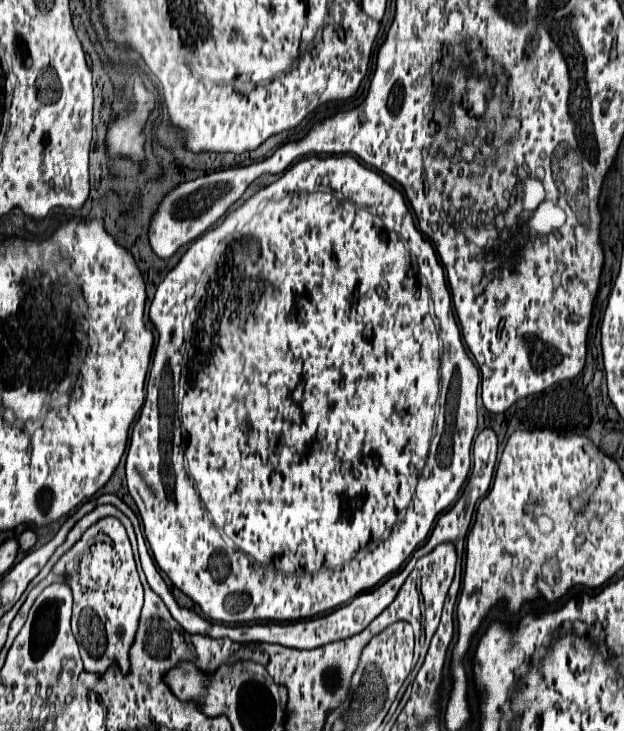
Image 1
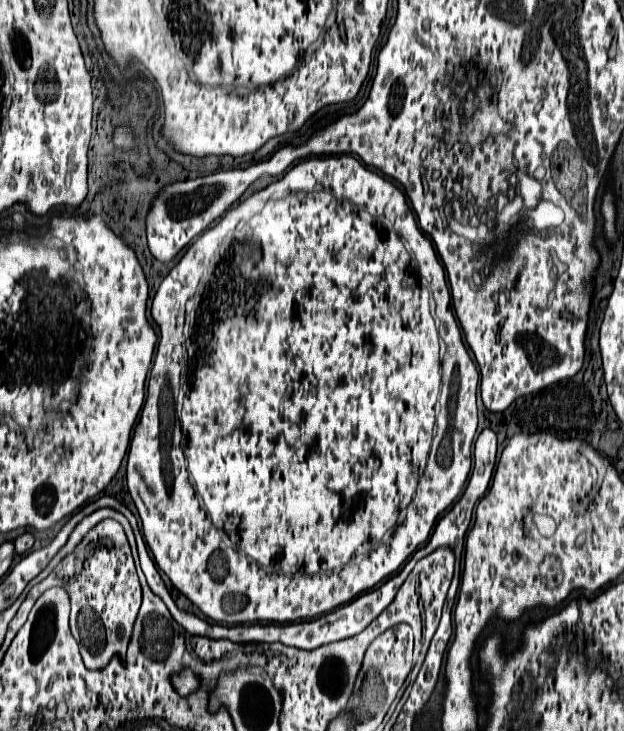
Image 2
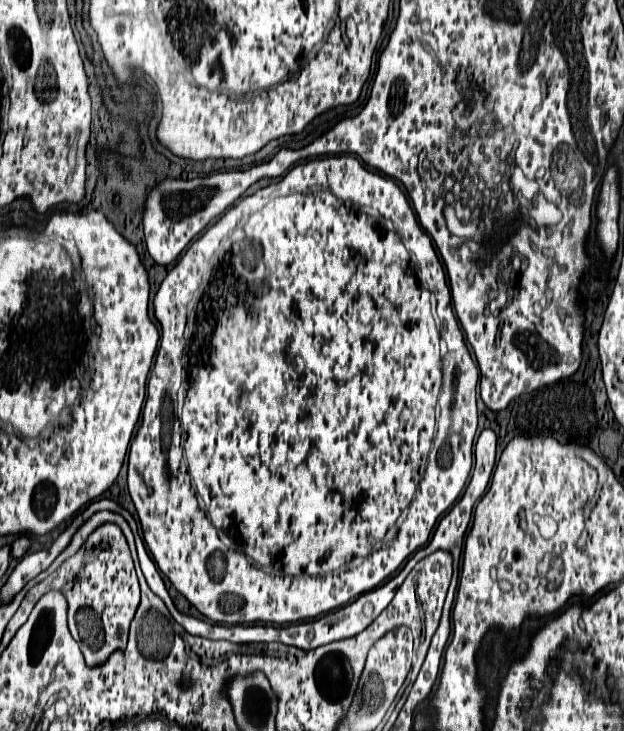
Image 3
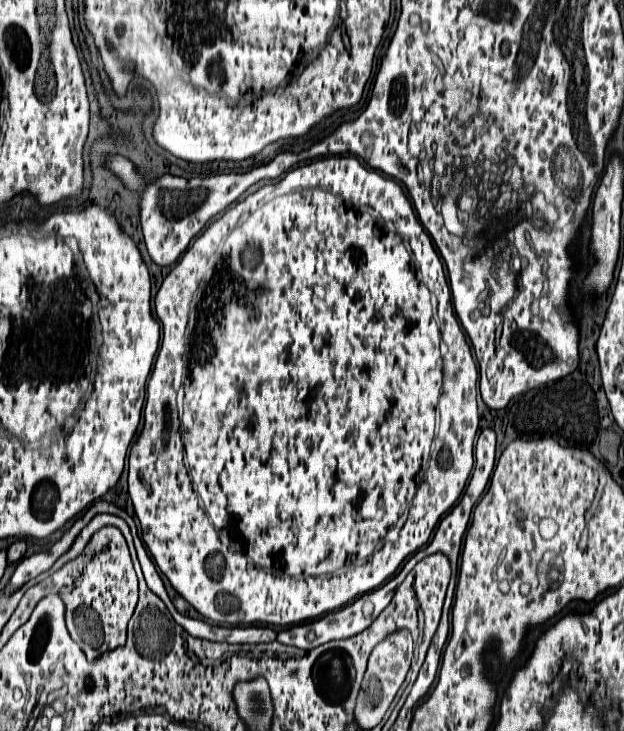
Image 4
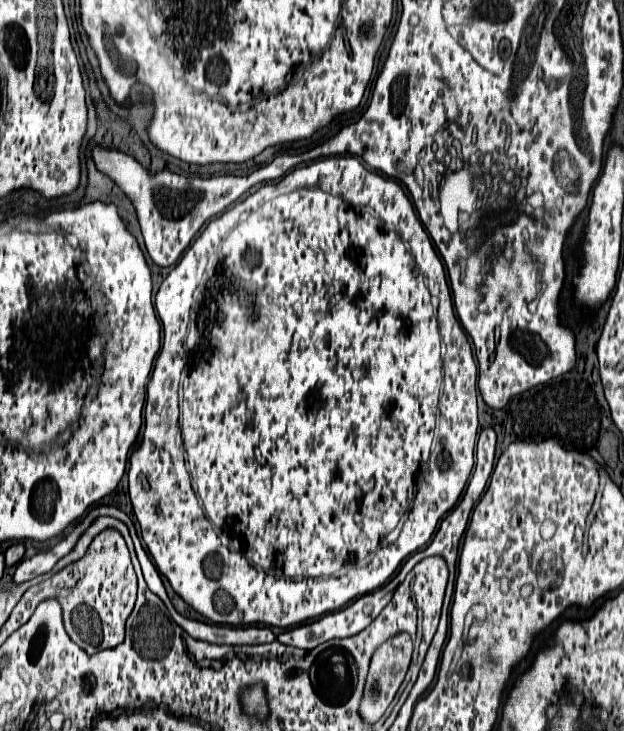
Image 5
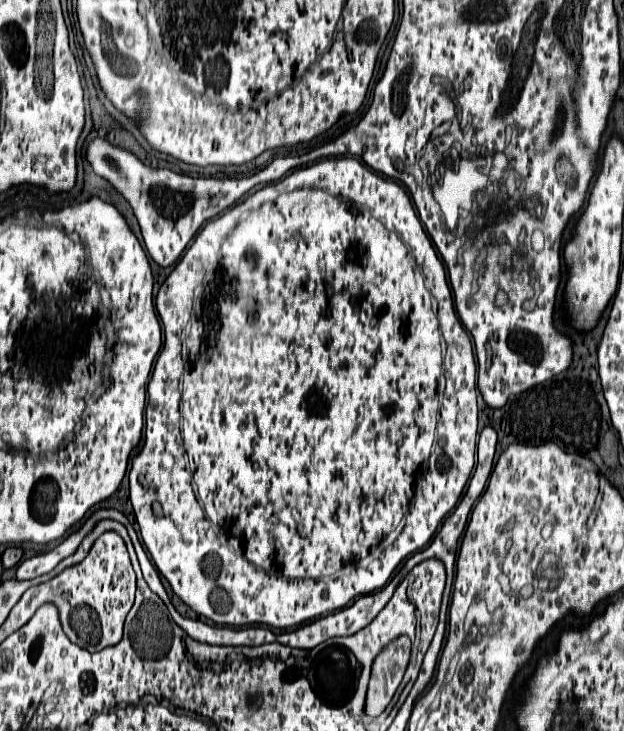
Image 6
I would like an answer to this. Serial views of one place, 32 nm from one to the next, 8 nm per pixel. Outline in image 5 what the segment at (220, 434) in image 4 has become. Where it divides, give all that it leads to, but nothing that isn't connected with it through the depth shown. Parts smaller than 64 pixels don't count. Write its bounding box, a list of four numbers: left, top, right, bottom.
[128,156,478,628]

